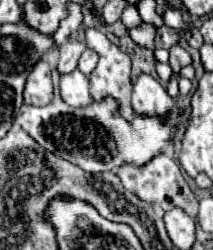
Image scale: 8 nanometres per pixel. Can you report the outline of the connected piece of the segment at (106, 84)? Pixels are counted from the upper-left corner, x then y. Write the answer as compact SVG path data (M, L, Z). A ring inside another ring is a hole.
M89 29L85 45L91 47L93 51L99 53L99 63L95 71L89 75L91 81L91 95L95 99L101 97L115 97L119 99L119 115L125 119L131 119L133 109L131 109L131 61L129 55L119 51L117 45L113 45L103 33Z

